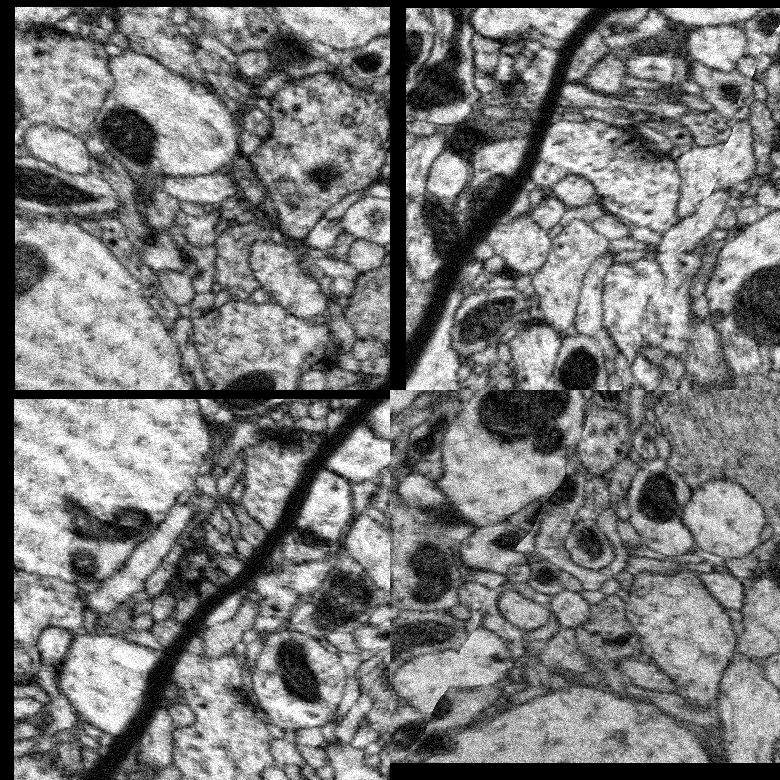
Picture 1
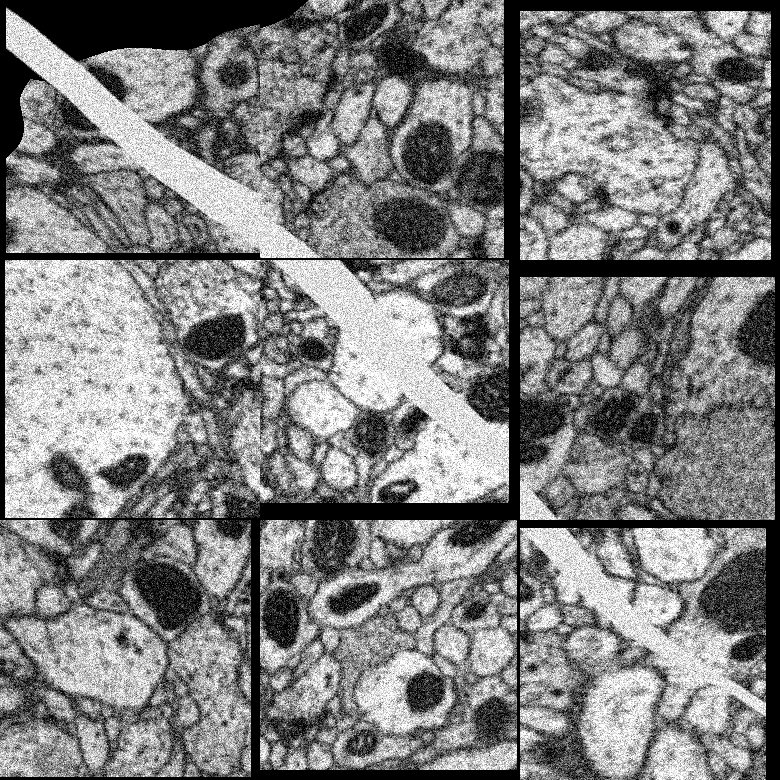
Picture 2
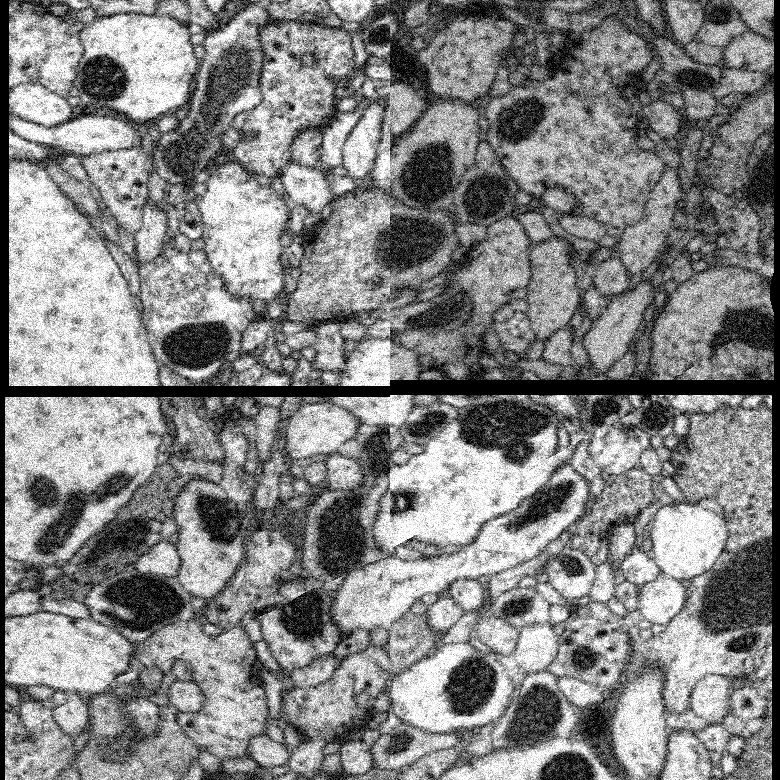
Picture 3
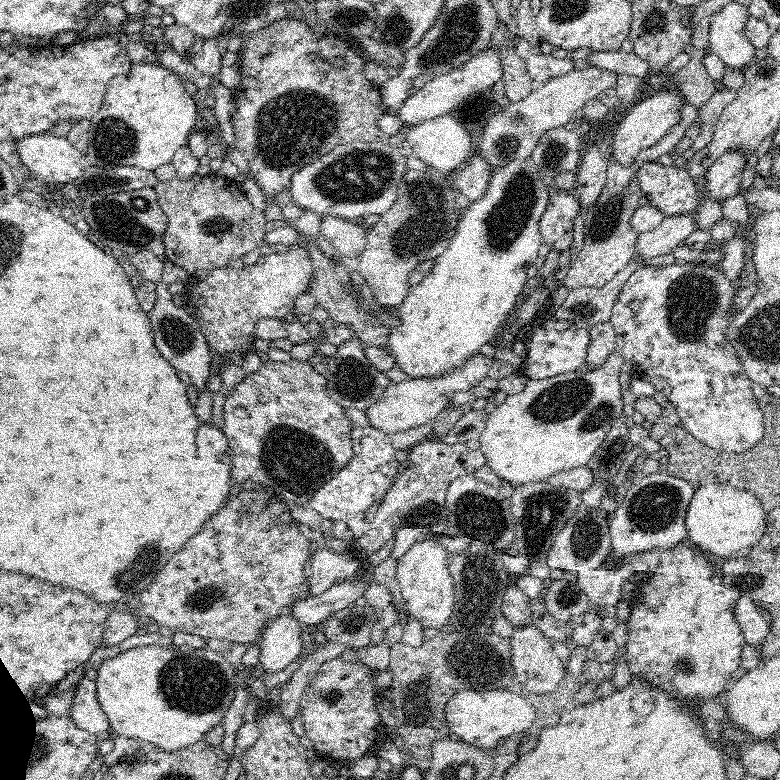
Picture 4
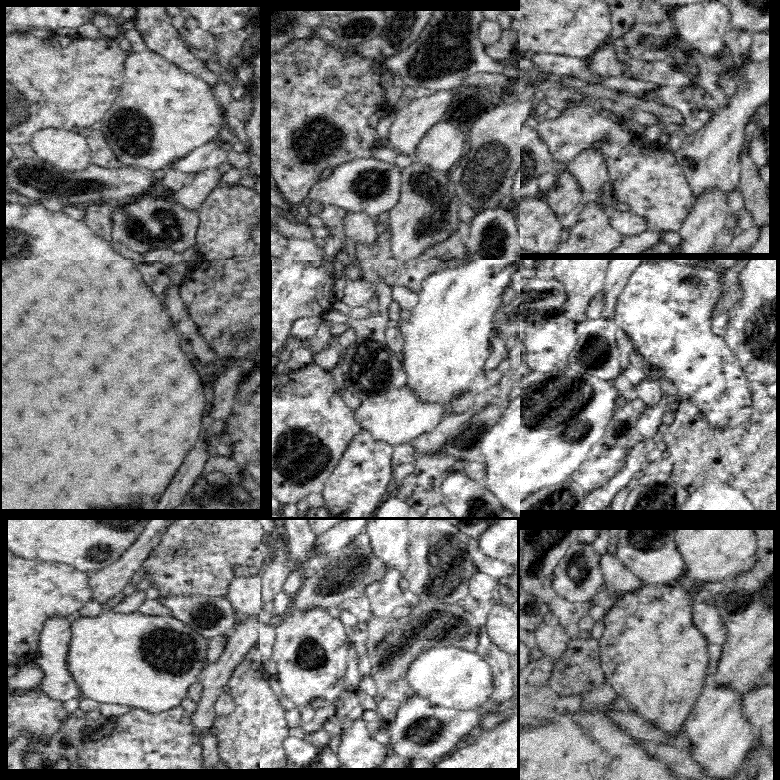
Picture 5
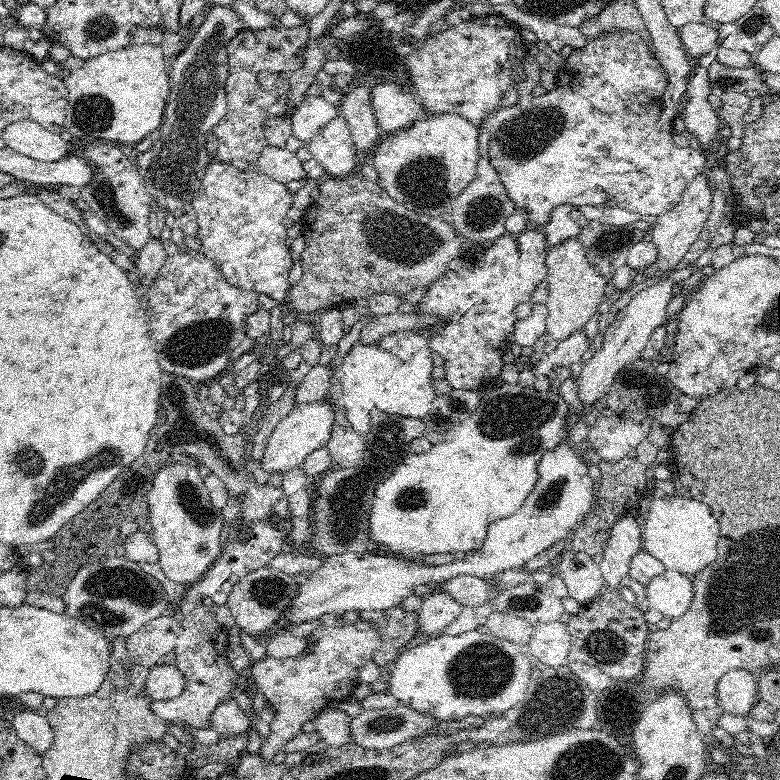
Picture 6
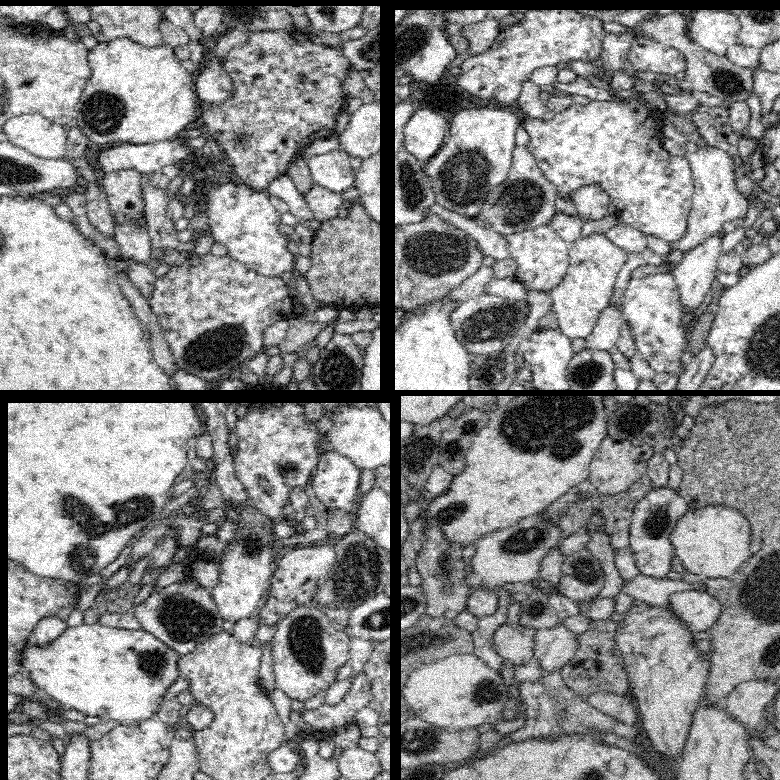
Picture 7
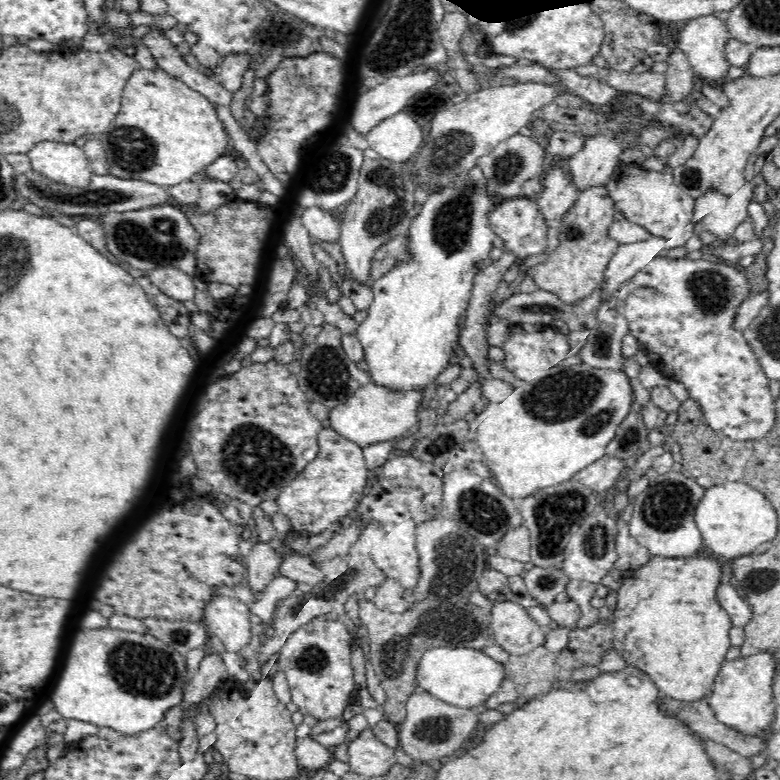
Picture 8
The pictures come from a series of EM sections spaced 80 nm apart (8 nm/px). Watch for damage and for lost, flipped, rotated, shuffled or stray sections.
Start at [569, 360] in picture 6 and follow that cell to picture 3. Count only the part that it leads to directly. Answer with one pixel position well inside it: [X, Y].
[557, 351]

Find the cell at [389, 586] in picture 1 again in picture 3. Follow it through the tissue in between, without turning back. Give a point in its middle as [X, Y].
[344, 472]

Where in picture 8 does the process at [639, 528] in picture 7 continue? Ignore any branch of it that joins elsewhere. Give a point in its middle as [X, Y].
[663, 521]

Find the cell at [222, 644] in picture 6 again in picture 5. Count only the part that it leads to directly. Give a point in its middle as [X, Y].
[256, 739]

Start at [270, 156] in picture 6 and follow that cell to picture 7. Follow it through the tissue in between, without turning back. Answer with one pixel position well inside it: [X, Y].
[324, 203]

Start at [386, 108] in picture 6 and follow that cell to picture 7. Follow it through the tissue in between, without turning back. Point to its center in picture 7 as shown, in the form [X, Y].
[425, 130]

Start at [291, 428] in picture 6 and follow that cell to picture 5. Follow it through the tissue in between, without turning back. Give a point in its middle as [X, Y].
[394, 419]

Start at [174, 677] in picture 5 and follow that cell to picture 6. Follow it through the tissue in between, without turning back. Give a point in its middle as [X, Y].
[15, 650]

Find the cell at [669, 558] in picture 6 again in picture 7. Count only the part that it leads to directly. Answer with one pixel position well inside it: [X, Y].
[712, 542]

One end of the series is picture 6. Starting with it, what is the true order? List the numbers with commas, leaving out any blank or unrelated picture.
6, 3, 2, 7, 1, 5, 8, 4

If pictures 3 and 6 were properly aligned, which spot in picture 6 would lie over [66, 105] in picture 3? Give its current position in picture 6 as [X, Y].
[66, 147]

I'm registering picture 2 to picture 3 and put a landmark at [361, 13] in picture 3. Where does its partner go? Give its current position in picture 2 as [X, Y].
[336, 3]

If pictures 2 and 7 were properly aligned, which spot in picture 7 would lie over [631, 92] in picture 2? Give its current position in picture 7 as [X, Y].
[632, 107]

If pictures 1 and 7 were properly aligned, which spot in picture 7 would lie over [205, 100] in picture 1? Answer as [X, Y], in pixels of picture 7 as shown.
[173, 76]

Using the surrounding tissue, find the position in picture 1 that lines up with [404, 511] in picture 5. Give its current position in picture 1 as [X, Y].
[385, 542]

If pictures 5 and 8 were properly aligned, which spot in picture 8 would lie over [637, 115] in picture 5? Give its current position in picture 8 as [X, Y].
[629, 127]

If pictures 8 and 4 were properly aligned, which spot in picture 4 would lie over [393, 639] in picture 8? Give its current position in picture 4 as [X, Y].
[411, 674]

